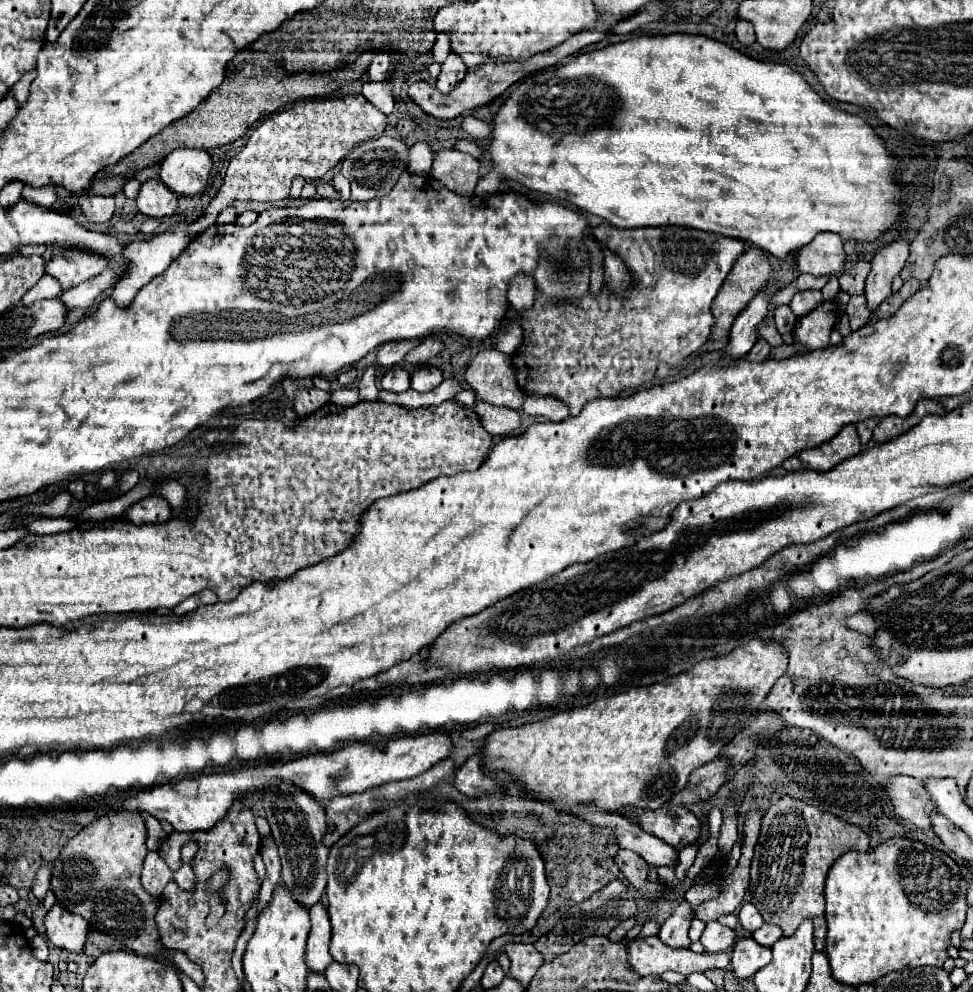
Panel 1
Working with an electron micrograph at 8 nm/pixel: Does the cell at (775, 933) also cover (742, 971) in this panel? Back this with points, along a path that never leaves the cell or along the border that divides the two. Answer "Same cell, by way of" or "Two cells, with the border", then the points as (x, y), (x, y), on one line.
Two cells, with the border (751, 937), (753, 938), (753, 941), (756, 941), (758, 944), (760, 944), (760, 946), (765, 946), (766, 948), (771, 949)

